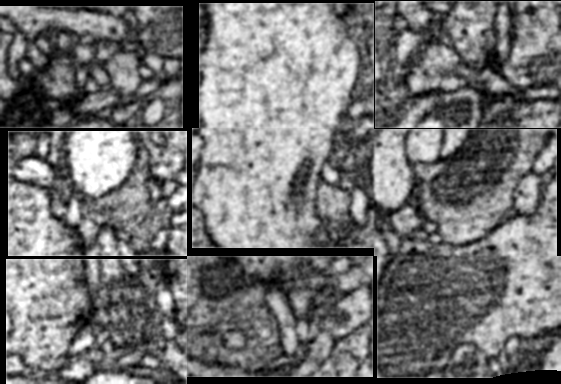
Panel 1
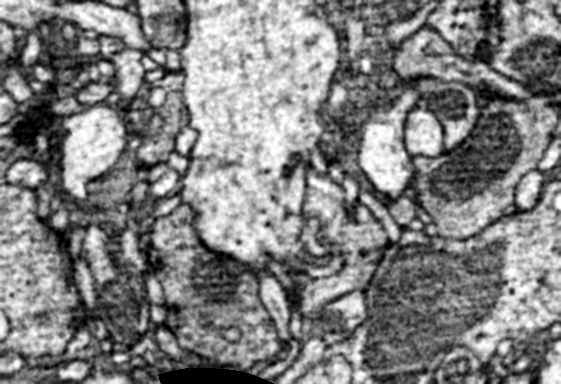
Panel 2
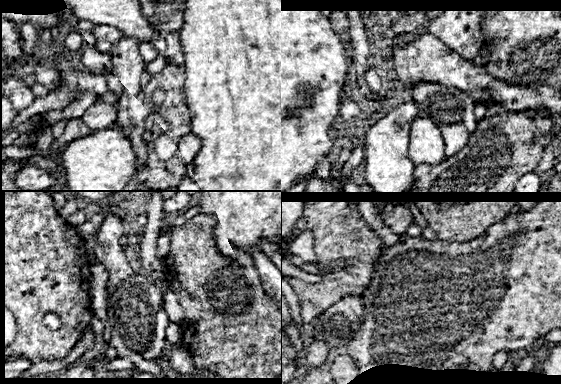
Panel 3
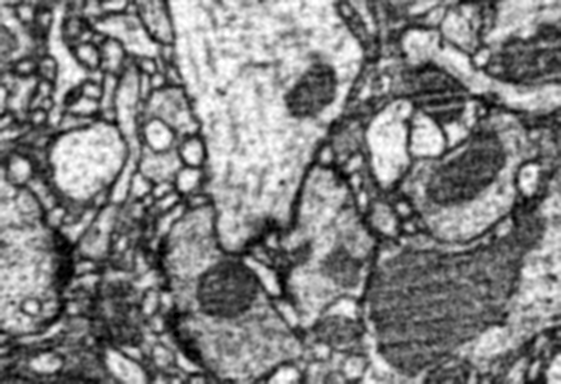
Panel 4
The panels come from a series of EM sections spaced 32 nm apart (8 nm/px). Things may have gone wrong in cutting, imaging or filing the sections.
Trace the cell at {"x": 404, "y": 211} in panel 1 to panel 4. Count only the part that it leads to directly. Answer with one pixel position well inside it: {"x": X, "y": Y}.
{"x": 382, "y": 214}

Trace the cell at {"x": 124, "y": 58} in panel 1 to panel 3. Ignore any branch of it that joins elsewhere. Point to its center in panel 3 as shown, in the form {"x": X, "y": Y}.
{"x": 128, "y": 66}

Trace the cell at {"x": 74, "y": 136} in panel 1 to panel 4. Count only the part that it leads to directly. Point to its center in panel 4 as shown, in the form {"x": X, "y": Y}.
{"x": 85, "y": 161}

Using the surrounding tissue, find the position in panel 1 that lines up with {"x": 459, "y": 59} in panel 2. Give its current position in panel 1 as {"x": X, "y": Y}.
{"x": 467, "y": 67}

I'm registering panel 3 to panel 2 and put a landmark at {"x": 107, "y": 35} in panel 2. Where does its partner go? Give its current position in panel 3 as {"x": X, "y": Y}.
{"x": 104, "y": 23}

